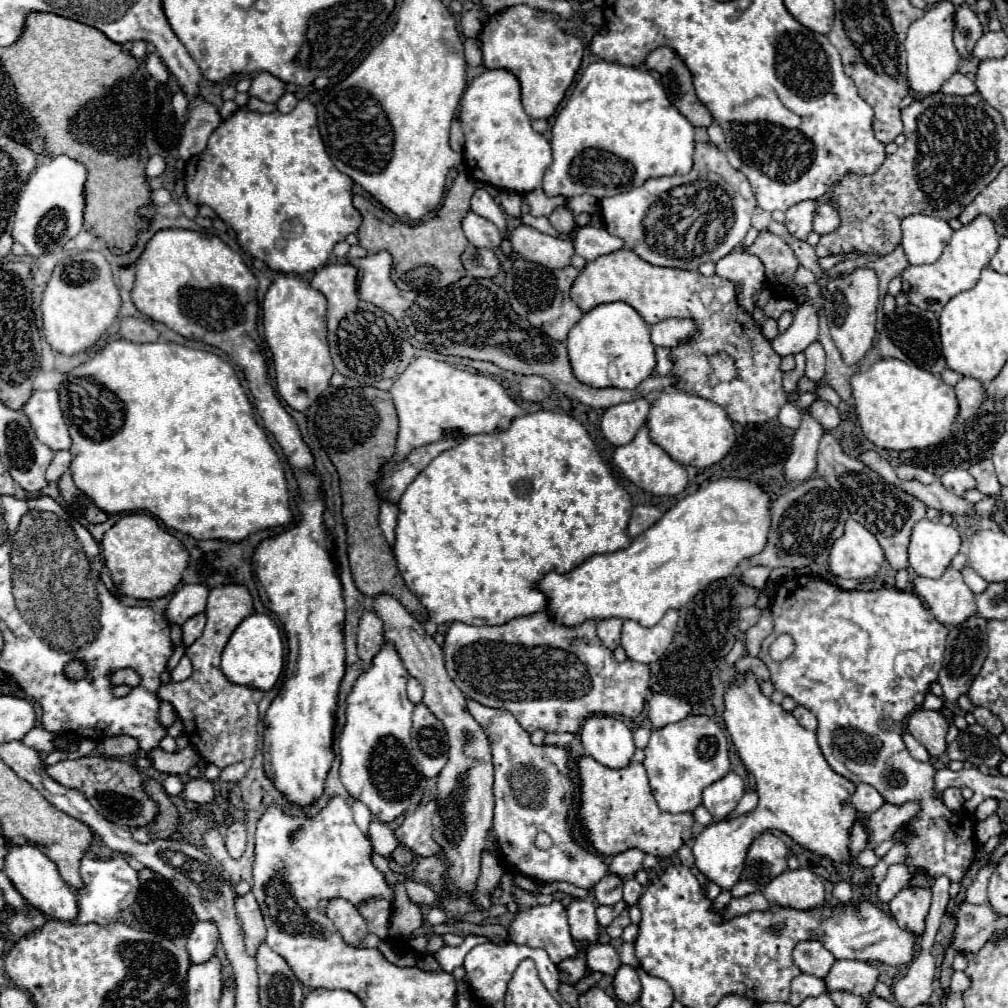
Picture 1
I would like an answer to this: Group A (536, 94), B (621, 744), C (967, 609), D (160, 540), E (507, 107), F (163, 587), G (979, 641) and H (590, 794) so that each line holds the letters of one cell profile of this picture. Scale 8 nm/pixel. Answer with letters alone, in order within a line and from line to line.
A
B
C
D F
E
G
H

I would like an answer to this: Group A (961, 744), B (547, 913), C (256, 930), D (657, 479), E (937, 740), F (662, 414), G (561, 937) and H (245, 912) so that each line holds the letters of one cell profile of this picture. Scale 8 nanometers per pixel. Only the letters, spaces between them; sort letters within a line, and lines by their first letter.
A
B G
C H
D
E
F

